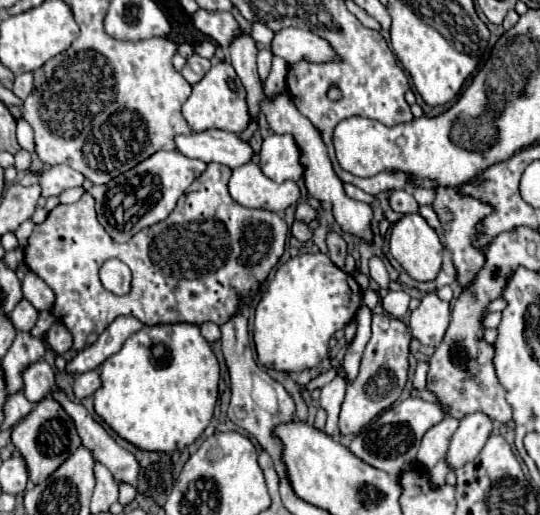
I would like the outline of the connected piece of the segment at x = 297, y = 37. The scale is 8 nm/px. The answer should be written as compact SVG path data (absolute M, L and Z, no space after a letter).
M297 27L279 29L273 37L271 51L273 51L273 55L289 59L287 63L297 63L301 59L323 63L323 61L333 61L335 59L335 53L327 45L325 39L317 37L311 31L297 29Z

